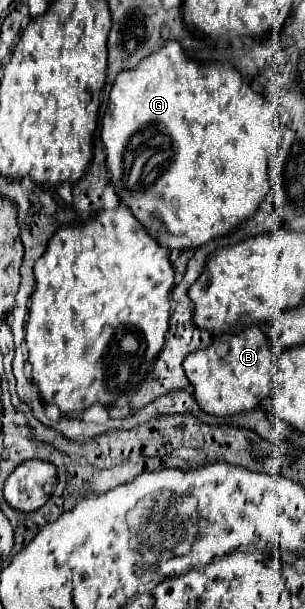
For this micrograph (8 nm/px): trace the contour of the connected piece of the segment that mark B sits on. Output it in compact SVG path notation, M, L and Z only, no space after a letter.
M247 327L237 335L215 337L207 349L191 353L183 361L183 369L193 385L197 405L209 415L225 417L255 409L271 393L271 379L275 377L277 365L273 363L265 333L259 327Z

